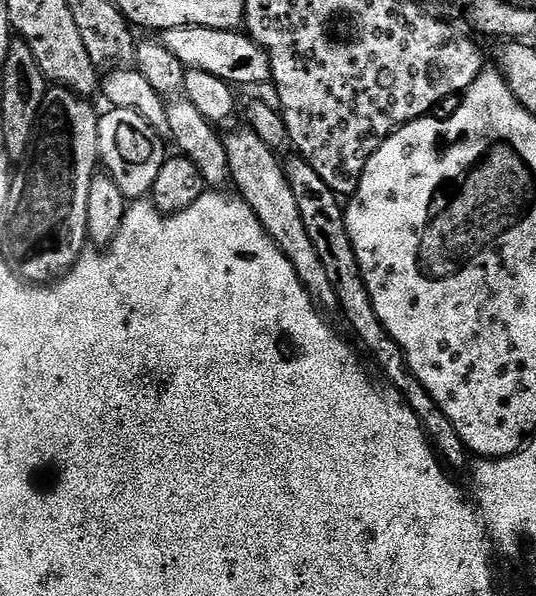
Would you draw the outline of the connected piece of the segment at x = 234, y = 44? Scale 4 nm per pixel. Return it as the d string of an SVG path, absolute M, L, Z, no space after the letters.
M184 25L176 29L168 29L161 32L160 41L172 53L172 57L176 57L176 61L180 61L183 67L193 71L203 71L204 73L212 73L212 77L222 79L231 85L237 85L239 88L261 85L271 82L271 71L269 54L260 44L241 30L237 31L221 31L220 29L208 29L200 25Z

